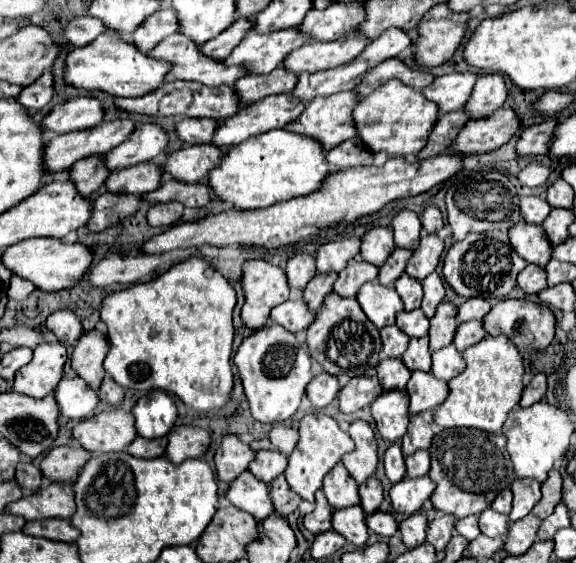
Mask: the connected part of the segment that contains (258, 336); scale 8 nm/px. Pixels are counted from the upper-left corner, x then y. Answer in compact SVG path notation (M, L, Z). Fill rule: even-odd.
M266 324L248 336L236 356L234 364L240 370L246 398L250 402L252 416L258 422L282 422L294 416L304 396L308 382L314 378L312 374L312 358L306 348L302 348L296 336L278 324Z

